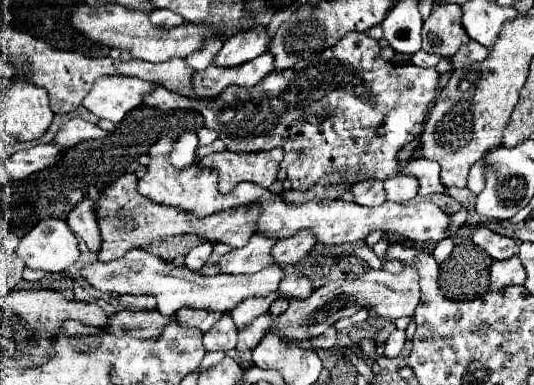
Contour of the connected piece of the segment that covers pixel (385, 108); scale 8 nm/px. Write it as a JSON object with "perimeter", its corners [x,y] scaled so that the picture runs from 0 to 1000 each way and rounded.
{"perimeter":[[[659,81],[655,91],[640,96],[633,117],[554,164],[547,179],[524,190],[509,184],[476,226],[427,226],[401,257],[401,268],[356,268],[352,257],[341,257],[341,247],[322,242],[303,221],[273,242],[266,268],[288,283],[363,283],[378,294],[386,330],[408,340],[427,392],[472,397],[528,382],[532,413],[524,439],[539,449],[547,491],[558,496],[581,491],[622,439],[648,439],[655,449],[685,444],[685,460],[708,460],[719,470],[727,455],[742,455],[749,444],[749,423],[742,413],[745,392],[794,340],[798,288],[816,268],[820,190],[816,179],[787,179],[775,169],[742,169],[734,158],[719,158],[712,132],[715,127],[704,101],[689,96],[685,86]]]}

